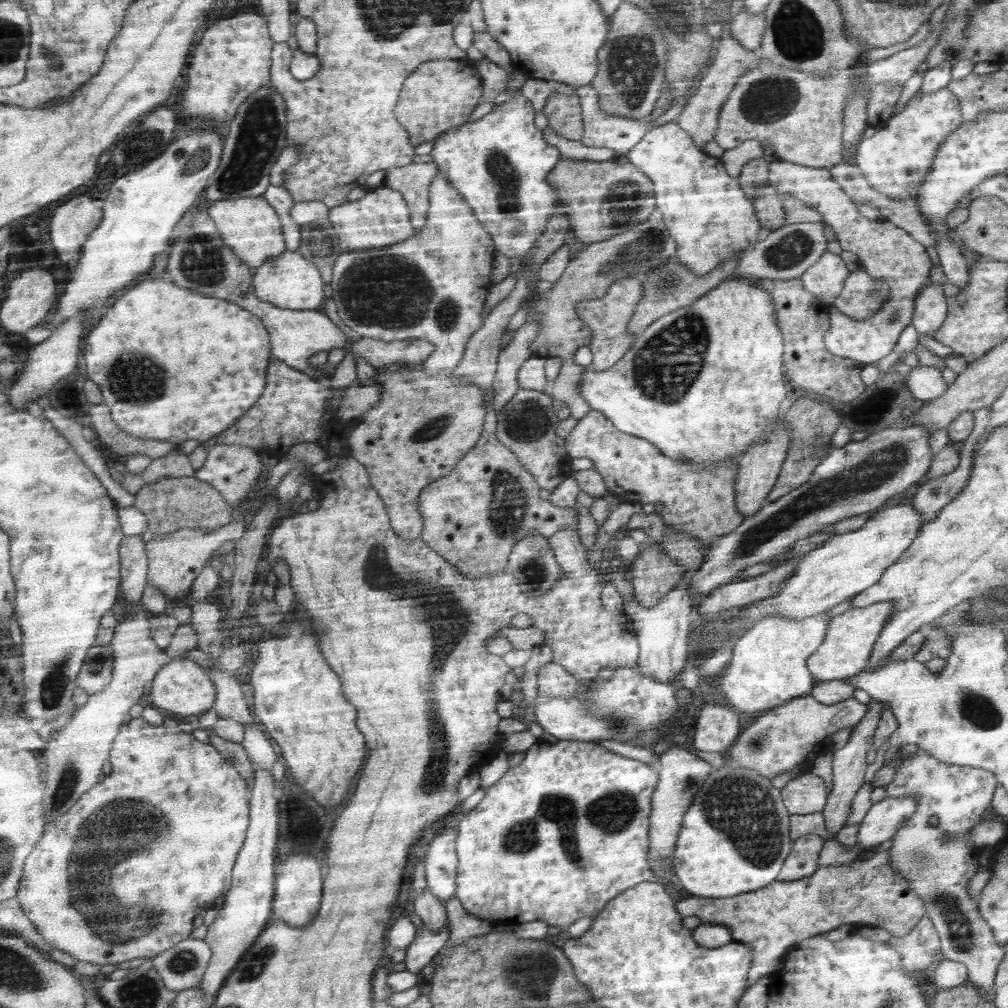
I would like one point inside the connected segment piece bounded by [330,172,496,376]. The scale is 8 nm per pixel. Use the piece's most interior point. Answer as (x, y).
(434, 285)

